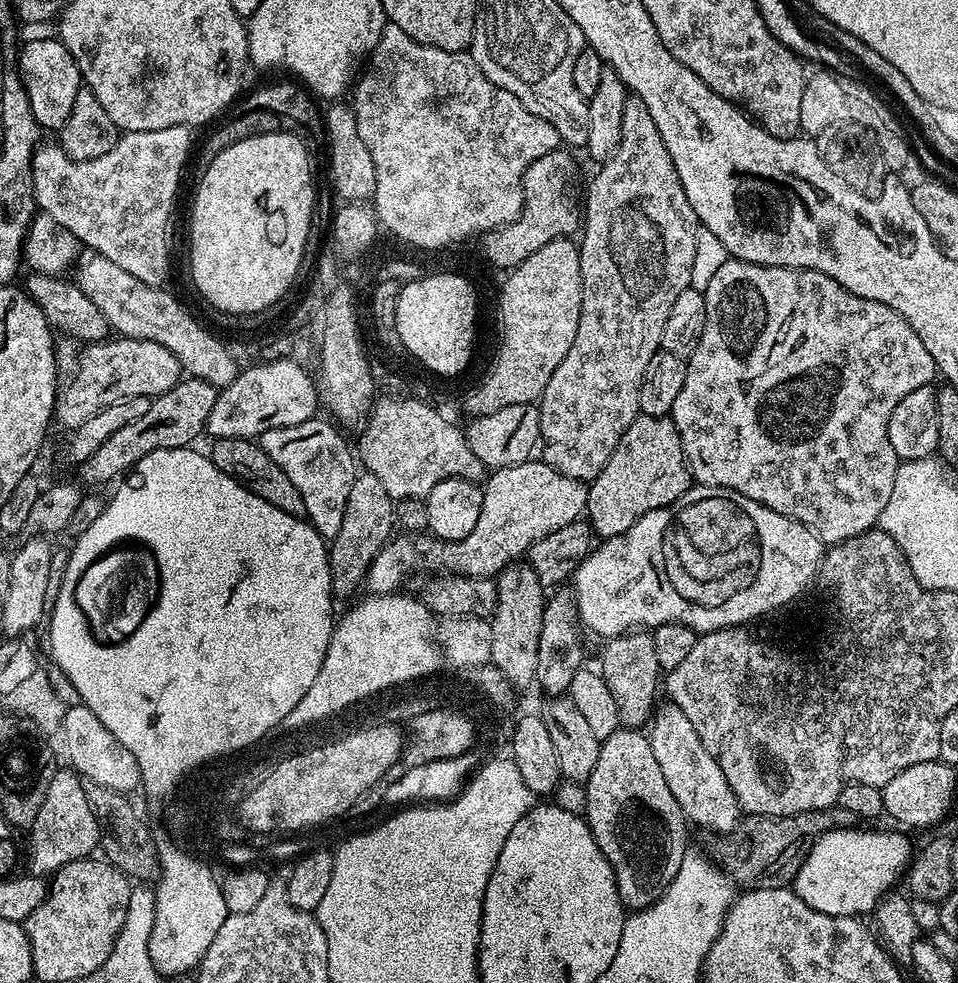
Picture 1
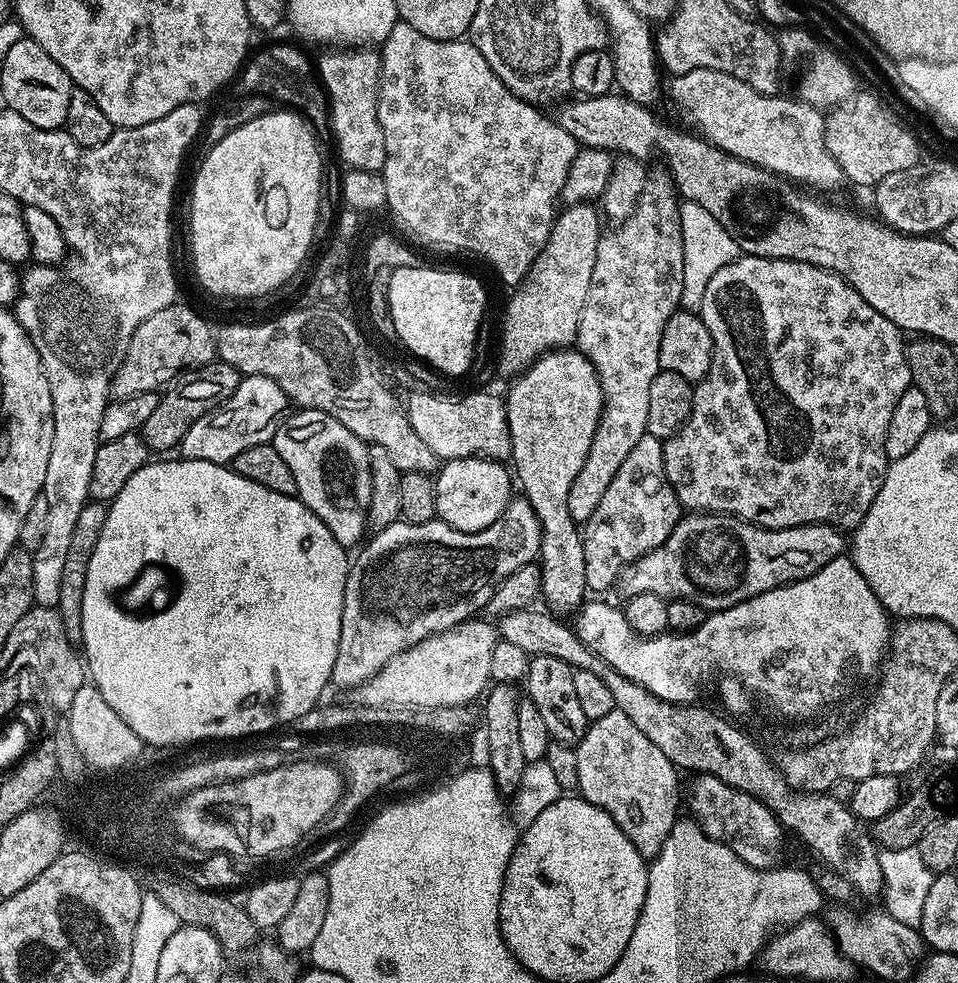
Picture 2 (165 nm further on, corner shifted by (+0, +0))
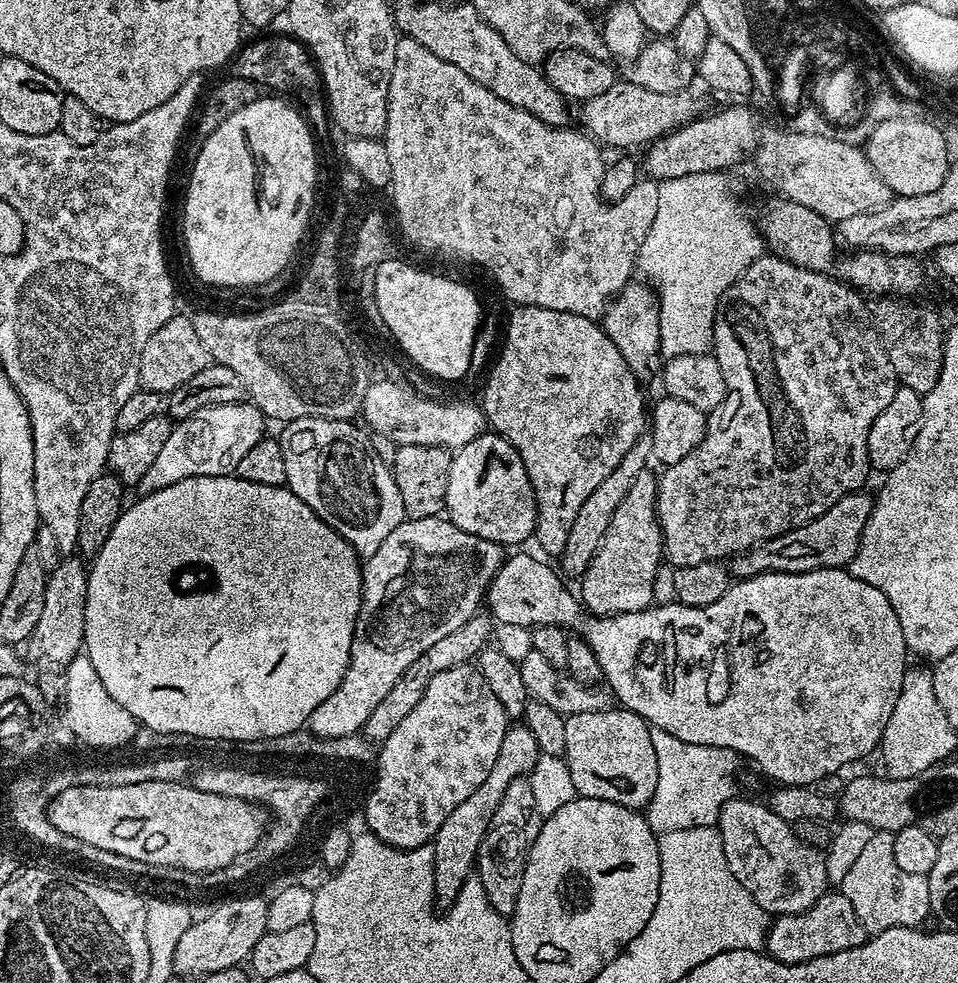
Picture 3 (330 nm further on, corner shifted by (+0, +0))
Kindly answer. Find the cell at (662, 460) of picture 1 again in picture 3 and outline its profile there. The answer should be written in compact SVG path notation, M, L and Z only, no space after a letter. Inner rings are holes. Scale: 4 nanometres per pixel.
M645 470L634 478L634 486L614 510L608 533L602 538L590 566L579 577L578 595L585 608L597 616L641 612L653 603L654 574L664 556L664 531L656 508L657 473Z

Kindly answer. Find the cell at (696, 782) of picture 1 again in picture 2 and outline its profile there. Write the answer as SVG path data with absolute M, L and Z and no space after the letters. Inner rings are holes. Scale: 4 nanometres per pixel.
M703 774L695 777L696 785L692 788L692 812L697 824L706 835L722 842L742 862L751 868L769 869L781 863L780 855L784 852L785 829L780 827L776 816L762 802L750 794L734 792L726 782Z

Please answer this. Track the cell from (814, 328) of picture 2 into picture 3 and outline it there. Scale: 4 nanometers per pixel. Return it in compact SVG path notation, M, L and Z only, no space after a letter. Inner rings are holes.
M775 254L759 256L742 275L722 294L720 305L716 311L716 321L712 331L714 355L718 366L722 366L722 374L726 378L728 397L721 402L719 408L707 417L707 432L704 440L696 449L686 454L680 462L665 467L659 473L656 485L656 508L660 518L660 526L664 531L664 556L673 569L682 566L694 566L703 560L720 560L743 554L750 548L766 542L770 538L778 538L830 510L834 502L852 492L861 491L868 480L870 465L868 463L868 439L870 426L874 426L874 418L890 406L890 398L894 398L898 387L896 371L884 348L880 332L872 324L869 305L864 304L865 297L857 289L837 280L831 274L815 272L809 268L799 268L796 264L782 259Z

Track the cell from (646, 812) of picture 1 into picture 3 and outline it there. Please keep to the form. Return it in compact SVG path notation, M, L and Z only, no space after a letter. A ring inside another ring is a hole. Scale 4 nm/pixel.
M609 706L567 717L567 750L563 759L568 761L576 795L609 800L637 810L649 805L658 784L658 758L651 732L652 728L642 717L623 706Z

